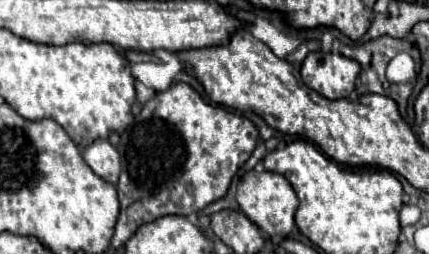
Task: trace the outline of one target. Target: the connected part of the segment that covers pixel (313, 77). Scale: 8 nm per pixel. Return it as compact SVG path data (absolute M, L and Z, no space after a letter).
M308 53L302 63L302 81L326 99L348 99L356 87L360 67L340 53Z

